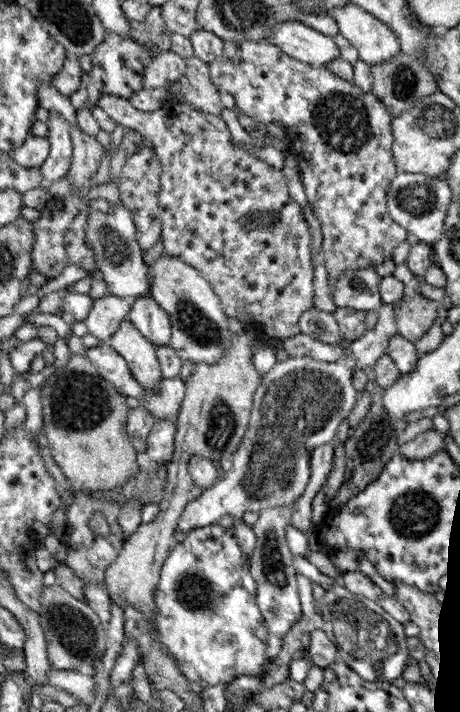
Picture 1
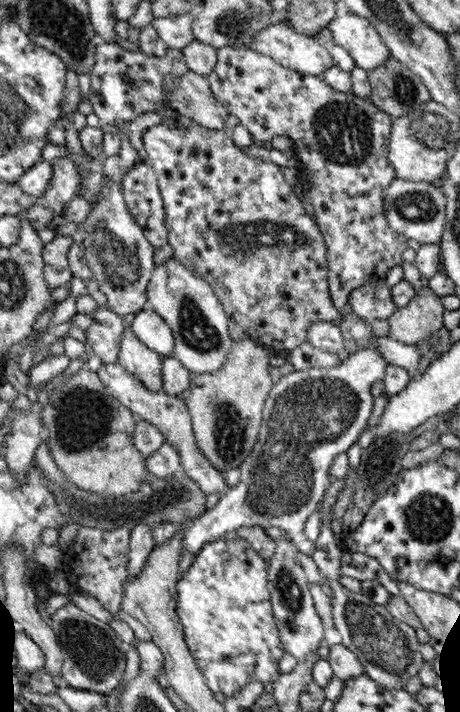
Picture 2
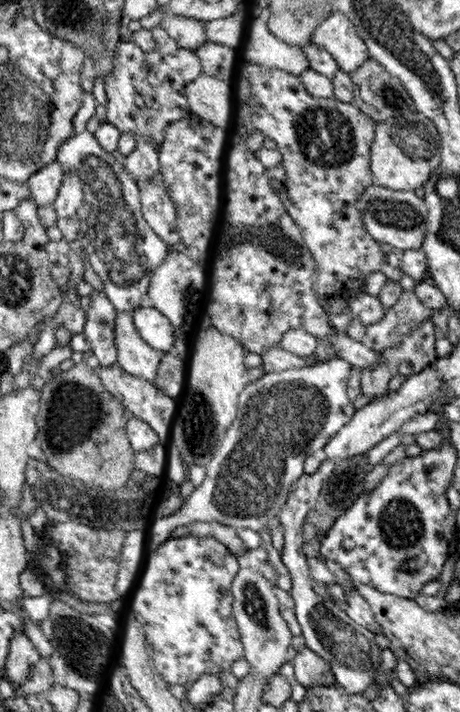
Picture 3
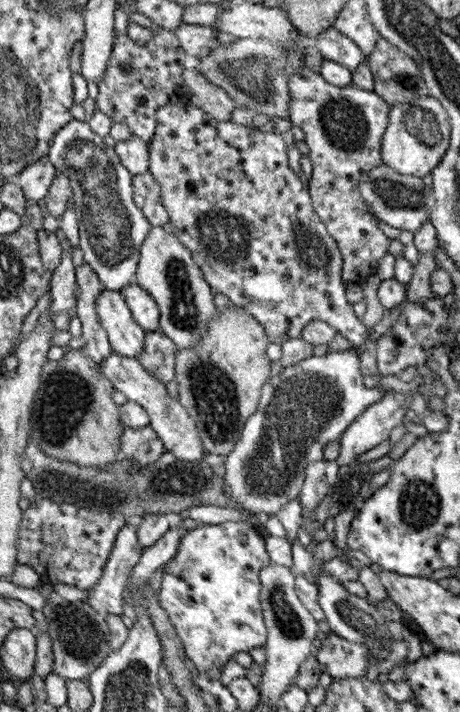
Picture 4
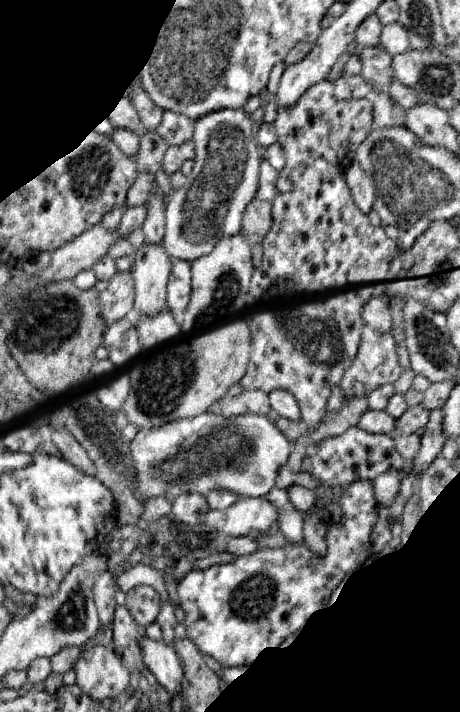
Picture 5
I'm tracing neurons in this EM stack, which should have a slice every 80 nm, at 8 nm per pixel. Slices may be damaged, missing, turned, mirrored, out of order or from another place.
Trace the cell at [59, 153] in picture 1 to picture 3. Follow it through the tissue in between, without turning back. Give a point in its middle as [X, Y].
[70, 196]

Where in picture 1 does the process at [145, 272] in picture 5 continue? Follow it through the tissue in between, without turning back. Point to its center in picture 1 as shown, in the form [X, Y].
[141, 355]

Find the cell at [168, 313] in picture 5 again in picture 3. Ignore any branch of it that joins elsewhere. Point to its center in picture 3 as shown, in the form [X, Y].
[174, 375]

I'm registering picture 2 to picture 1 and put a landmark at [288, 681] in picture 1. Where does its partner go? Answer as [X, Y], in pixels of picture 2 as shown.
[306, 692]

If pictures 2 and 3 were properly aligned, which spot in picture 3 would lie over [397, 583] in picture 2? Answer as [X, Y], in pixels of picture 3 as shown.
[363, 590]

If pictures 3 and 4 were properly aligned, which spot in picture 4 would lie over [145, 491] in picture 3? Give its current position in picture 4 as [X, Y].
[138, 475]

